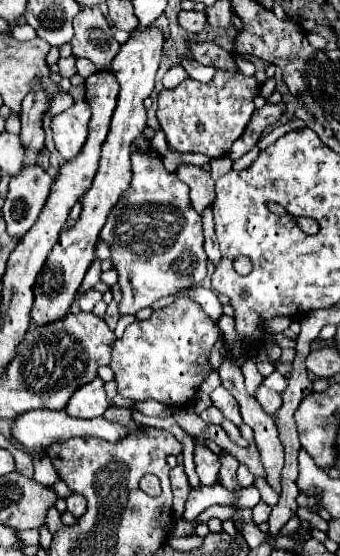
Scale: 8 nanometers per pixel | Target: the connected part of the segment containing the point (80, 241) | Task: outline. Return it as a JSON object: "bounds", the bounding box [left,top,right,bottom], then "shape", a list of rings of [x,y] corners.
{"bounds":[31,27,163,325],"shape":[[[151,27],[137,29],[129,37],[129,41],[125,45],[121,45],[121,51],[111,61],[111,71],[115,73],[115,77],[121,85],[121,93],[119,93],[119,101],[117,101],[117,107],[115,107],[115,113],[111,119],[109,137],[103,143],[101,161],[99,161],[99,169],[93,179],[93,185],[83,197],[83,203],[81,203],[83,211],[81,211],[79,221],[71,229],[65,229],[61,233],[61,237],[55,243],[55,247],[51,249],[41,273],[37,275],[37,281],[33,287],[35,303],[31,309],[33,325],[47,325],[47,323],[59,321],[61,317],[65,317],[69,313],[69,305],[75,301],[77,289],[79,289],[91,261],[95,259],[95,243],[99,241],[101,227],[105,225],[111,207],[119,201],[123,191],[129,187],[131,143],[141,135],[141,131],[147,123],[143,99],[149,97],[155,87],[155,73],[159,69],[161,49],[163,49],[161,29],[151,29]]]}

